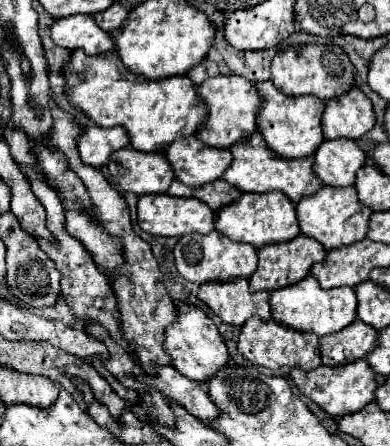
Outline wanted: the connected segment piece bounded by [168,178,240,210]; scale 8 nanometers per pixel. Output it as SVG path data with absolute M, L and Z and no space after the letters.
M218 178L214 182L208 182L204 186L198 186L198 188L192 188L192 186L182 184L180 180L174 180L172 186L170 186L170 190L168 190L168 194L170 196L198 198L198 200L206 202L212 210L220 210L222 206L232 204L232 202L236 202L236 198L240 198L240 190L236 190L234 186L230 186L222 178Z

